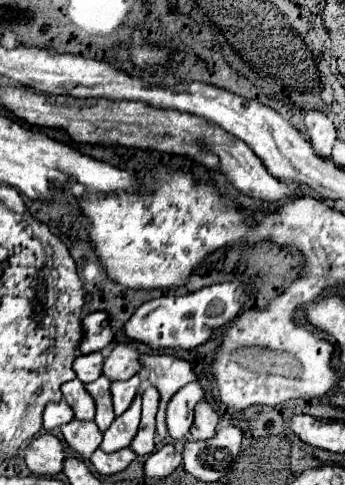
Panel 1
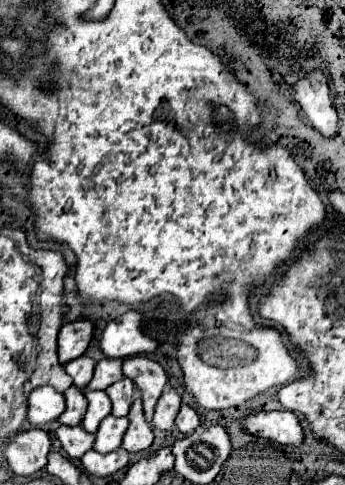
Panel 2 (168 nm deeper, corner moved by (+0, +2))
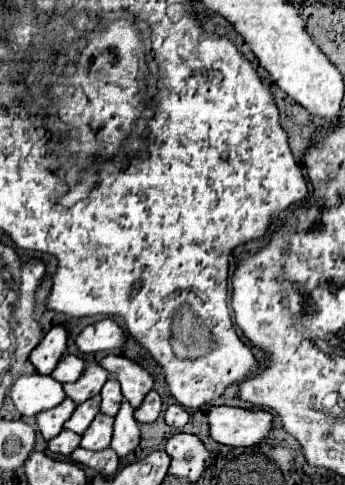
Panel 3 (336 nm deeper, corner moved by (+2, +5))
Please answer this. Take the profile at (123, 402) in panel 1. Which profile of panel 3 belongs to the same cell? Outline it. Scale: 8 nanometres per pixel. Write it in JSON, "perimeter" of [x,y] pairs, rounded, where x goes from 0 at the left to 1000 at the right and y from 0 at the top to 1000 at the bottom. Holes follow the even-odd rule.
{"perimeter":[[[313,779],[313,788],[296,796],[296,849],[313,858],[336,858],[336,849],[348,845],[354,833],[354,808],[342,788],[330,788],[330,779]]]}

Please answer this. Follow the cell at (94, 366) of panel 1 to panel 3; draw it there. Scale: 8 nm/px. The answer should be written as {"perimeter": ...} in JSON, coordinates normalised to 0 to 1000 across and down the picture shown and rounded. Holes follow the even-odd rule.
{"perimeter":[[[186,730],[180,742],[168,746],[168,755],[157,759],[151,775],[191,792],[191,788],[220,788],[232,775],[238,775],[238,763],[243,763],[243,742],[232,734],[214,734],[214,730]]]}

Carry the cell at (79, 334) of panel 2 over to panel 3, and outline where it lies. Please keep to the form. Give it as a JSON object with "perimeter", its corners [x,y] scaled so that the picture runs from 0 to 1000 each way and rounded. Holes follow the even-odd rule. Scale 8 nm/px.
{"perimeter":[[[157,672],[128,693],[128,701],[93,722],[87,746],[104,755],[116,771],[145,771],[197,713],[197,680],[186,672]]]}

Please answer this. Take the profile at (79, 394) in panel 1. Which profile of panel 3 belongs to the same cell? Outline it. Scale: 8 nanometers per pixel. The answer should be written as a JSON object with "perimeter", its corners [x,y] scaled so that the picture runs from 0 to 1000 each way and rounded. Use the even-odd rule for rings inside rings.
{"perimeter":[[[191,821],[168,841],[116,849],[104,858],[104,866],[110,866],[110,882],[116,882],[122,899],[128,899],[128,907],[157,903],[186,882],[186,870],[203,862],[203,854],[214,845],[220,845],[220,829],[203,829],[203,821]]]}

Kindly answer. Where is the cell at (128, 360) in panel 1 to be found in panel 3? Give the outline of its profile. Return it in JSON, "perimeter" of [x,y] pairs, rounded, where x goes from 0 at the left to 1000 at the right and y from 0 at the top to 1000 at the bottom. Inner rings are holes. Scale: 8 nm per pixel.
{"perimeter":[[[255,751],[243,771],[220,788],[186,792],[186,808],[220,833],[249,829],[255,821],[267,821],[267,816],[278,816],[290,808],[290,800],[313,784],[313,775],[319,771],[307,771],[307,763],[296,763],[290,751]]]}

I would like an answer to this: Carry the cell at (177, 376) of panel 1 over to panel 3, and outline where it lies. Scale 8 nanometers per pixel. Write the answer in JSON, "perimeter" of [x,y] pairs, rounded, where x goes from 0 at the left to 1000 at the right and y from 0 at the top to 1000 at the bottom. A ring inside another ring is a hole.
{"perimeter":[[[307,734],[290,742],[290,751],[348,788],[359,821],[388,841],[412,833],[412,821],[446,796],[446,779],[429,771],[429,763],[365,734]]]}

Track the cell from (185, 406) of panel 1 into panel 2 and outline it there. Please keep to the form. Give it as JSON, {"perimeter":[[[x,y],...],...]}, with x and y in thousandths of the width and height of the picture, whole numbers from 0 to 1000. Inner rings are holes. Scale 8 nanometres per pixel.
{"perimeter":[[[504,802],[475,806],[464,814],[464,823],[458,823],[458,831],[452,831],[441,876],[452,885],[493,885],[504,876],[516,843],[522,843],[522,819],[516,819],[516,810]]]}

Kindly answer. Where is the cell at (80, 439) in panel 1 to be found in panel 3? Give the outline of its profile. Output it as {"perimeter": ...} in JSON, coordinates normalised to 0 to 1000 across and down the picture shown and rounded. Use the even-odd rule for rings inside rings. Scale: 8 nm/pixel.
{"perimeter":[[[180,887],[168,899],[157,899],[145,911],[139,911],[139,924],[145,932],[157,936],[180,936],[180,940],[203,940],[226,920],[232,920],[232,903],[226,895],[203,891],[203,887]]]}

